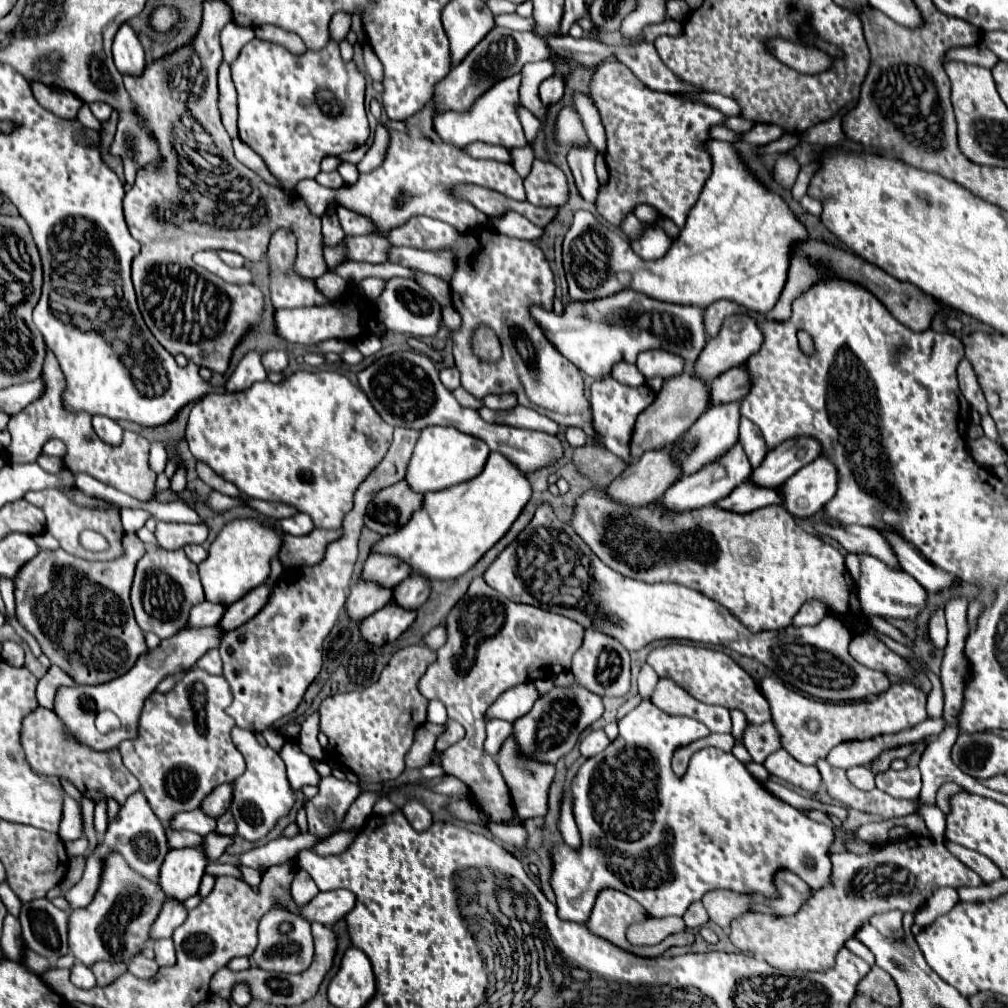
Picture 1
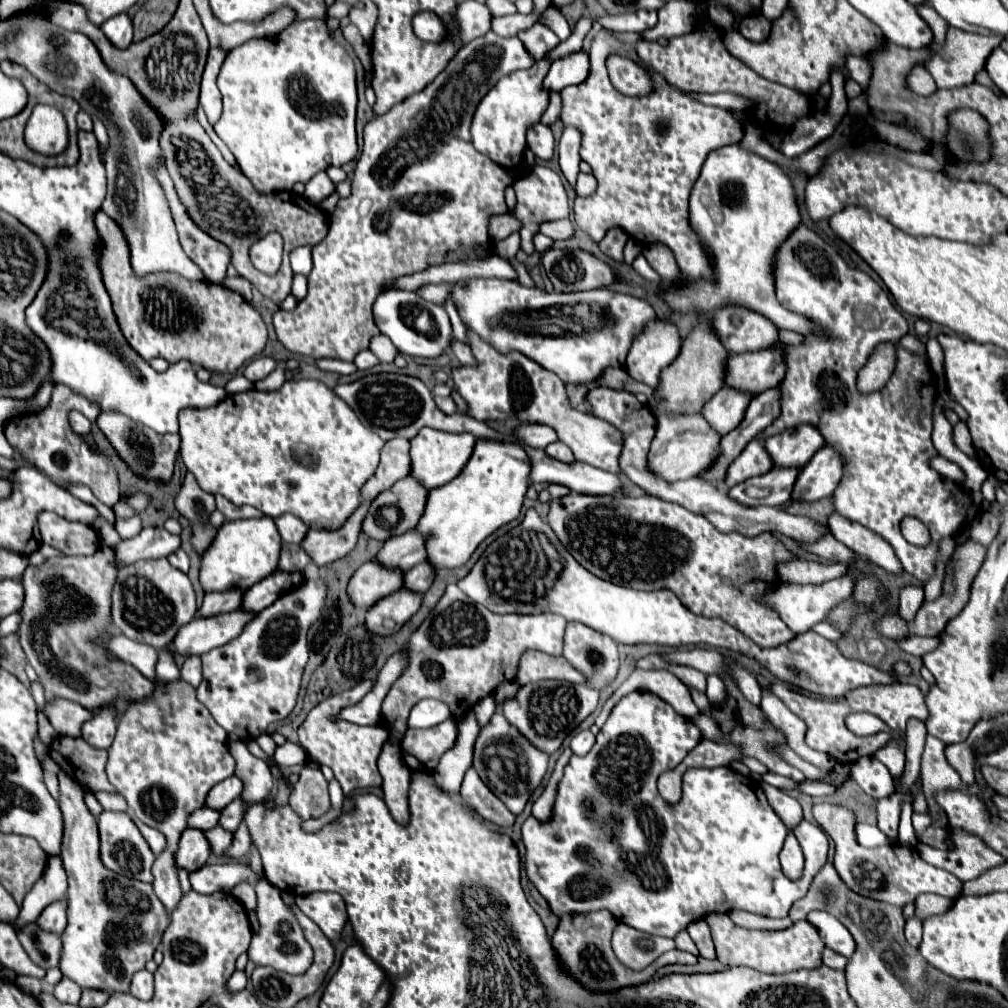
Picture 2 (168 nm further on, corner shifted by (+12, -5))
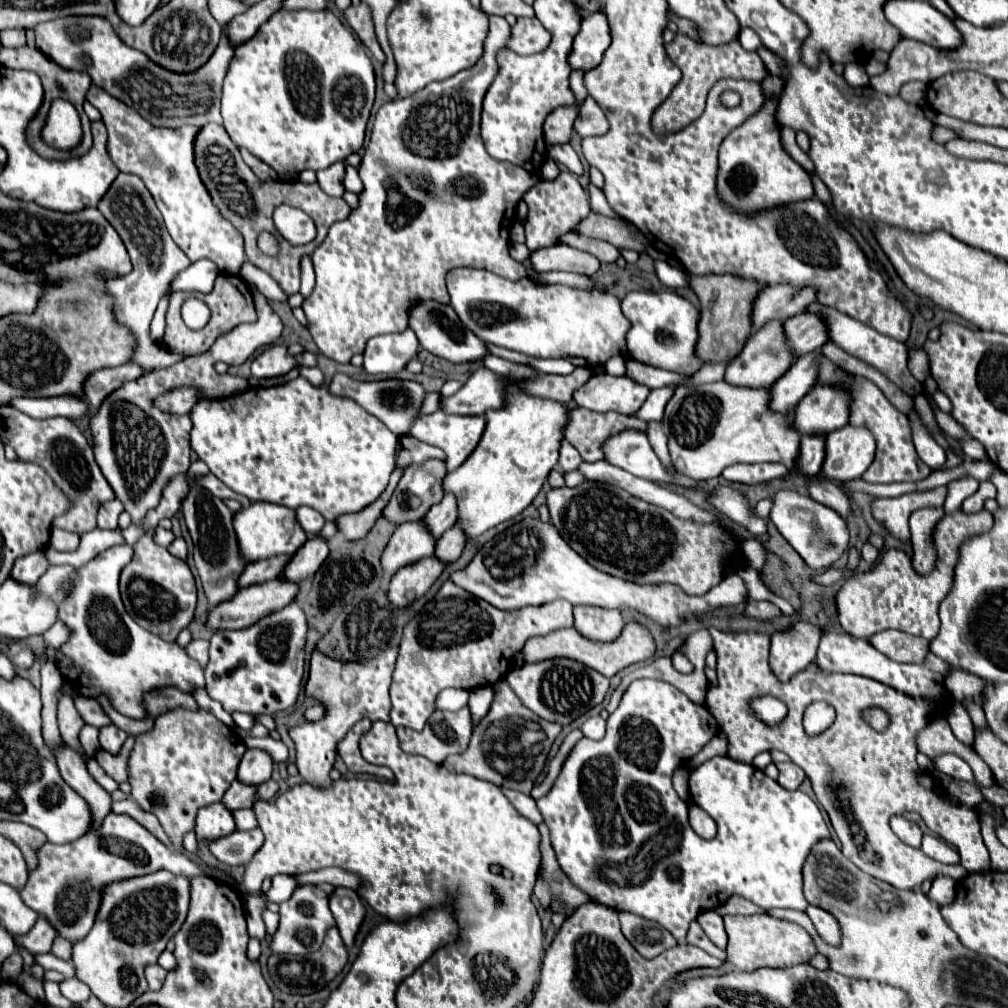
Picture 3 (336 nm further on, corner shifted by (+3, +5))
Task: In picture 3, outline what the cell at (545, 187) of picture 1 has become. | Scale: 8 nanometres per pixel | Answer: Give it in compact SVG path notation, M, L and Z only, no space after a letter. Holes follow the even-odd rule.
M562 172L552 182L540 180L524 194L524 202L528 204L528 218L524 220L524 230L526 230L526 246L530 250L560 244L560 238L568 232L576 232L576 226L590 214L588 196L580 186L580 182L576 180L576 176L570 172Z

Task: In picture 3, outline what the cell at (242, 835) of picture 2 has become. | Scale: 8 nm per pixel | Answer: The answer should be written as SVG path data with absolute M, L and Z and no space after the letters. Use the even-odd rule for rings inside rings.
M256 828L256 830L250 830L250 832L236 830L230 836L206 842L206 846L212 852L212 856L216 856L224 864L228 864L228 866L240 866L242 864L242 866L246 866L252 860L254 852L258 852L262 842L264 842L262 830Z

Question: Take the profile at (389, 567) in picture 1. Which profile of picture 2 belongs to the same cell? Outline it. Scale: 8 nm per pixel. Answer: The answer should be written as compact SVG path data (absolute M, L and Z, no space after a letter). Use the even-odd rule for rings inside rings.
M409 530L401 536L389 538L373 560L381 562L381 566L385 566L389 570L407 572L415 564L425 562L425 558L427 558L425 554L427 552L423 546L423 536L417 534L415 530Z

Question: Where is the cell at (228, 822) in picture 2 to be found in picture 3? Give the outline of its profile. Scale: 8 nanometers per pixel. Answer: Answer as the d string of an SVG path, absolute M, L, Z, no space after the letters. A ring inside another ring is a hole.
M268 780L268 782L264 782L264 784L258 786L258 794L264 800L270 800L276 792L278 792L278 782L276 780Z

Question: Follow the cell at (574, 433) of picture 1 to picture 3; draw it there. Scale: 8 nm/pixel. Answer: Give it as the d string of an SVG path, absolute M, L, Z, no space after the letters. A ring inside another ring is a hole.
M564 440L562 448L560 448L560 460L558 460L560 470L562 472L572 472L572 470L578 470L580 464L582 464L582 458L578 456L578 450L574 450L568 440Z

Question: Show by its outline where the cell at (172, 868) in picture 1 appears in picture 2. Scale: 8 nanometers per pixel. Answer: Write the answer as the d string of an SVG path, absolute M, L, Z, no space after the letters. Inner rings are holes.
M187 828L181 834L181 842L177 846L177 854L175 854L175 862L177 862L177 870L187 870L187 872L195 872L199 870L207 858L209 858L211 850L209 850L209 842L203 836L201 830L193 830Z

